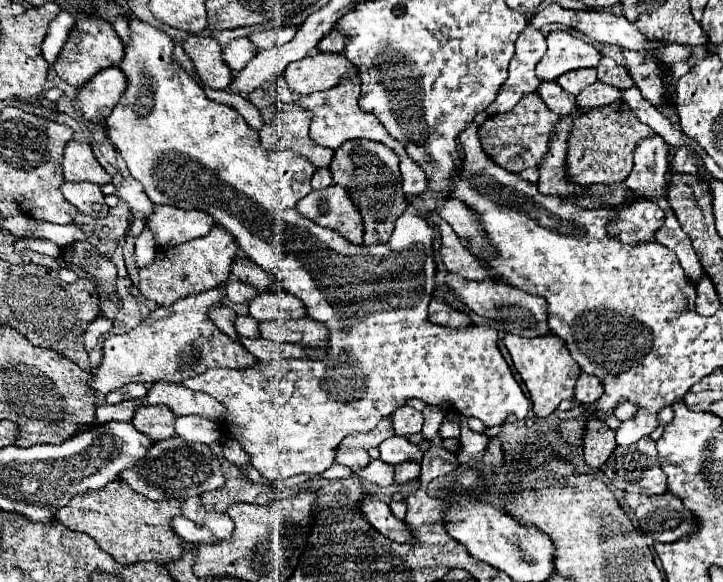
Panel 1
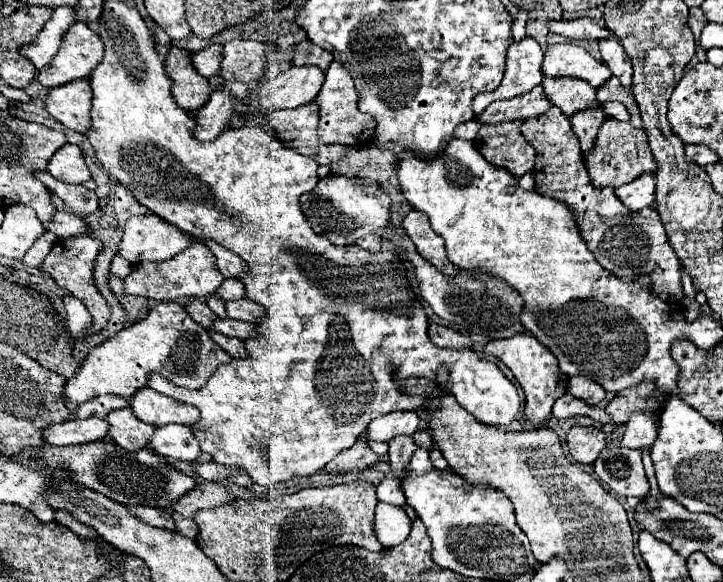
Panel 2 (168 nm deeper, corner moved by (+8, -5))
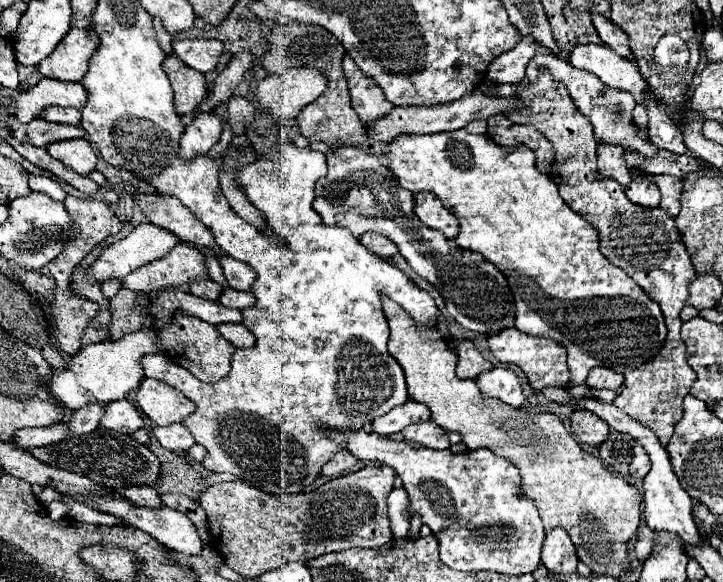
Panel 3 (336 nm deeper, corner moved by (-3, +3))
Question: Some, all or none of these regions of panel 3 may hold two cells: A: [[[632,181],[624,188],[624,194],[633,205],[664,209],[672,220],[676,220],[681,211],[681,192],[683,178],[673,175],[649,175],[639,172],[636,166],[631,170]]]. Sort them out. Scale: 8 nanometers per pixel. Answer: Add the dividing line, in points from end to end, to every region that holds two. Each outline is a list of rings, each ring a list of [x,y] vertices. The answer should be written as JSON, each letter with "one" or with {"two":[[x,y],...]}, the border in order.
{"A":{"two":[[633,176],[639,174],[646,176],[657,187],[660,193],[659,205]]}}

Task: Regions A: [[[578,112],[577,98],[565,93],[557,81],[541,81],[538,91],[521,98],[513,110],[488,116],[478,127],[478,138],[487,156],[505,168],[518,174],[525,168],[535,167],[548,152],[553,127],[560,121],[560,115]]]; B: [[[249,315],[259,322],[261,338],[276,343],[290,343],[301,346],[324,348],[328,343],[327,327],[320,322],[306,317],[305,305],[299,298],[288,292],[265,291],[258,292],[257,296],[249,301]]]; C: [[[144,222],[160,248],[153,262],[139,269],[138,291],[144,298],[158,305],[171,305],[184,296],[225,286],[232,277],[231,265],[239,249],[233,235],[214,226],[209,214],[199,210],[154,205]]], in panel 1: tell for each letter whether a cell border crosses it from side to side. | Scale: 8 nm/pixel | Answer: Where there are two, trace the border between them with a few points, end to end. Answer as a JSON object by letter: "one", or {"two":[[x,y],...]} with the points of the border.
{"A":{"two":[[538,91],[540,99],[553,112],[559,115]]},"B":{"two":[[305,317],[301,316],[284,320],[269,319],[259,322]]},"C":{"two":[[214,227],[200,237],[189,239],[178,245],[160,248]]}}

